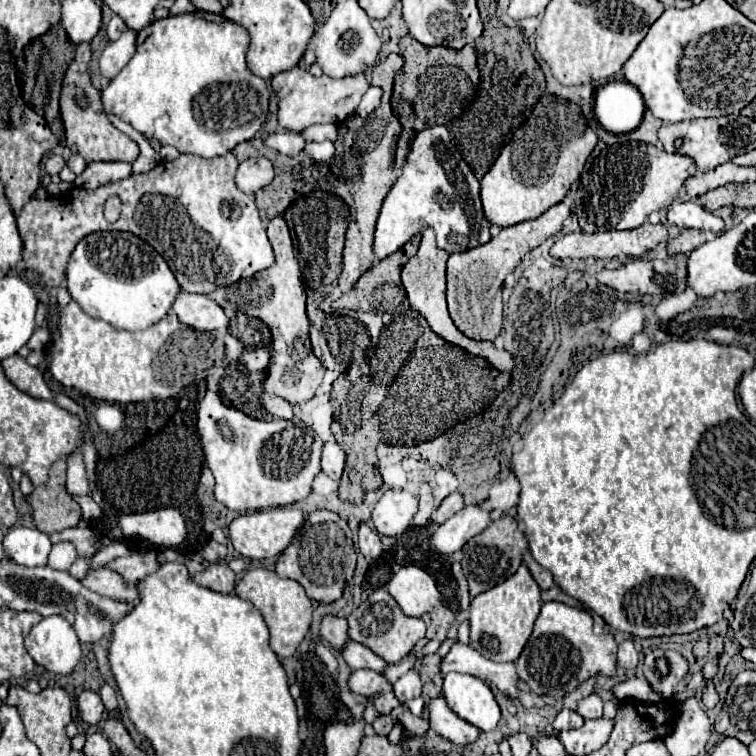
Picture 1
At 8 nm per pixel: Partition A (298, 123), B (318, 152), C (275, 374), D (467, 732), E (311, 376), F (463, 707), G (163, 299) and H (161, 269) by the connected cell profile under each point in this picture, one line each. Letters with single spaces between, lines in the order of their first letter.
A
B
C E
D
F
G H

